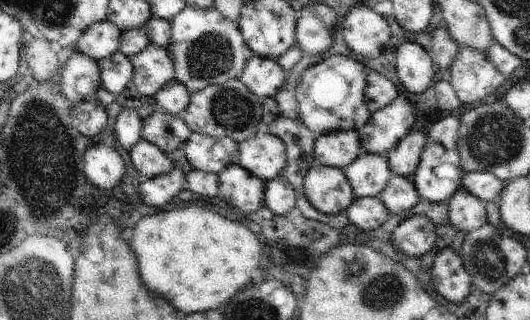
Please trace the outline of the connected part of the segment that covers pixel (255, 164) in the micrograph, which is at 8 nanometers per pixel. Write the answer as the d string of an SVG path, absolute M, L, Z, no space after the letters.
M258 133L239 143L237 164L266 183L283 174L286 158L286 146L278 136Z

